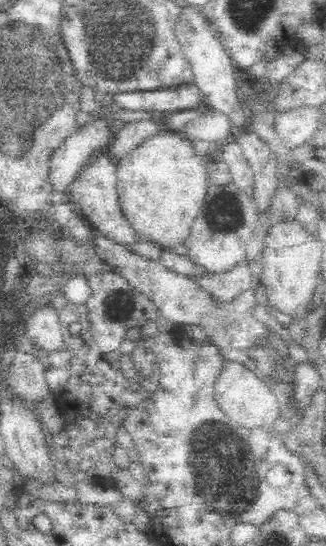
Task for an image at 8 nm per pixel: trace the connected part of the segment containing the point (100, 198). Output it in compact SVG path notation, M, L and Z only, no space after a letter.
M110 144L99 148L99 150L93 150L93 153L87 159L65 191L67 197L69 197L69 202L82 217L82 220L87 222L89 227L101 238L116 240L135 250L147 249L144 240L133 232L133 229L125 220L123 211L119 208L116 189L116 164L113 161Z

